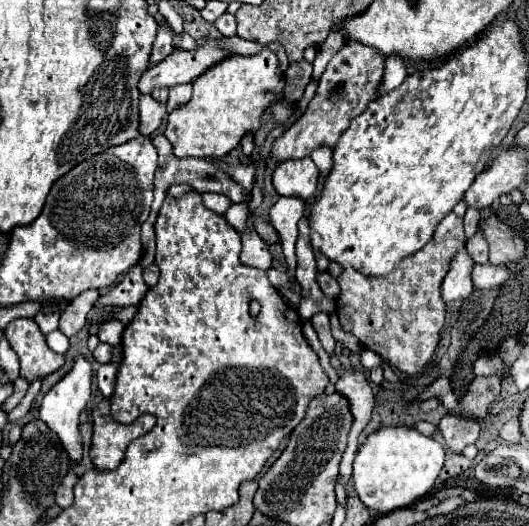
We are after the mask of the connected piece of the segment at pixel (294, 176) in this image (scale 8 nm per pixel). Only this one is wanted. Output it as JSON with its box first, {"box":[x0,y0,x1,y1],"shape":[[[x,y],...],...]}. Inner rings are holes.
{"box":[273,158,319,200],"shape":[[[311,158],[283,160],[273,172],[273,186],[279,196],[309,200],[315,196],[319,170]]]}

